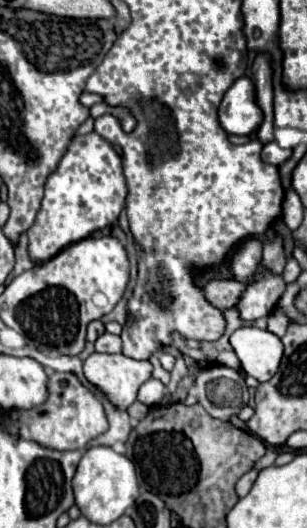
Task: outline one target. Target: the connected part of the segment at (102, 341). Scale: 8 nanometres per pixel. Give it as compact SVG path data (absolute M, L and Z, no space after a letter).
M103 333L95 341L95 351L97 353L121 353L121 337L111 335L111 333Z

